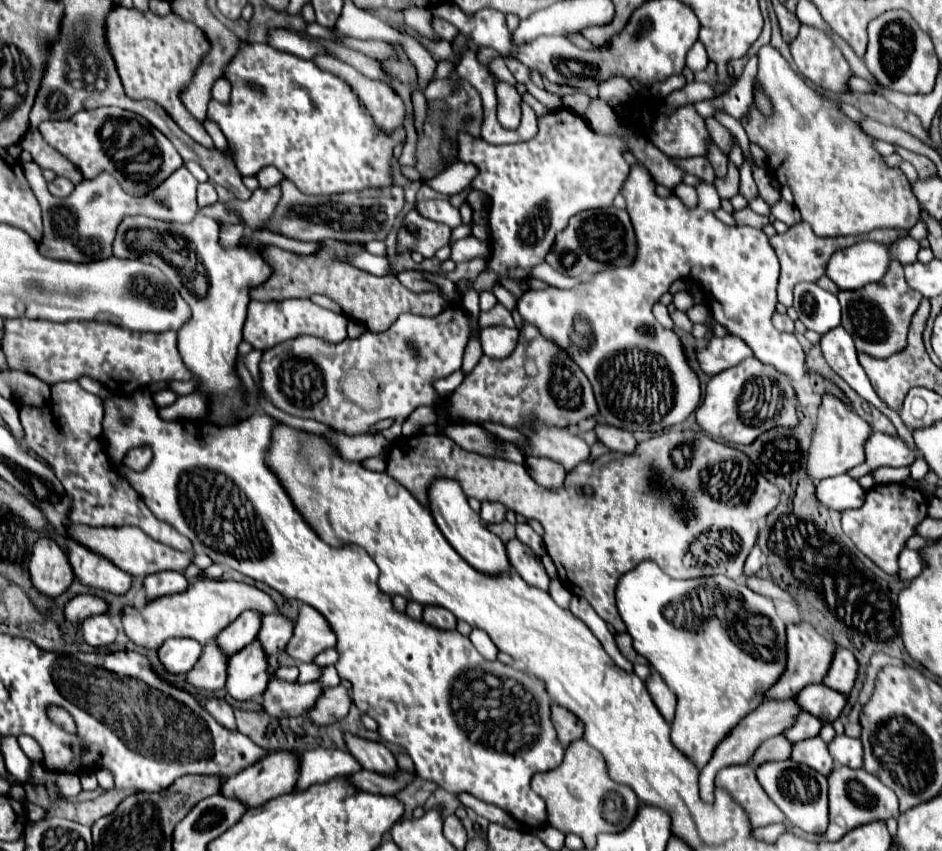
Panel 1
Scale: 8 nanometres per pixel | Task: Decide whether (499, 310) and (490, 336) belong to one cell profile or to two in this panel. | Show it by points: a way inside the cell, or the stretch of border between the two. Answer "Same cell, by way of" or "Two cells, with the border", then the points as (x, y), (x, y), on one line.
Two cells, with the border (480, 329), (484, 329), (485, 327), (492, 327), (495, 325), (516, 328)

